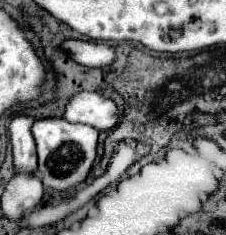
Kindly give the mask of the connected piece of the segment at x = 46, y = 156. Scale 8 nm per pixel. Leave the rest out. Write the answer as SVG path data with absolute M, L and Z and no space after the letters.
M39 119L33 123L33 137L39 155L39 173L45 187L55 191L67 191L83 183L97 159L99 131L91 125L69 123L67 119Z

